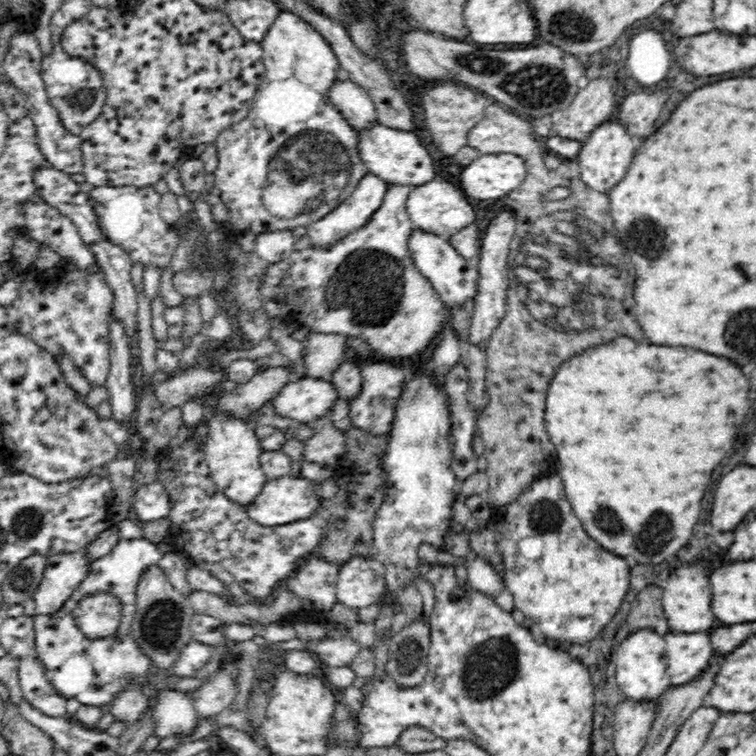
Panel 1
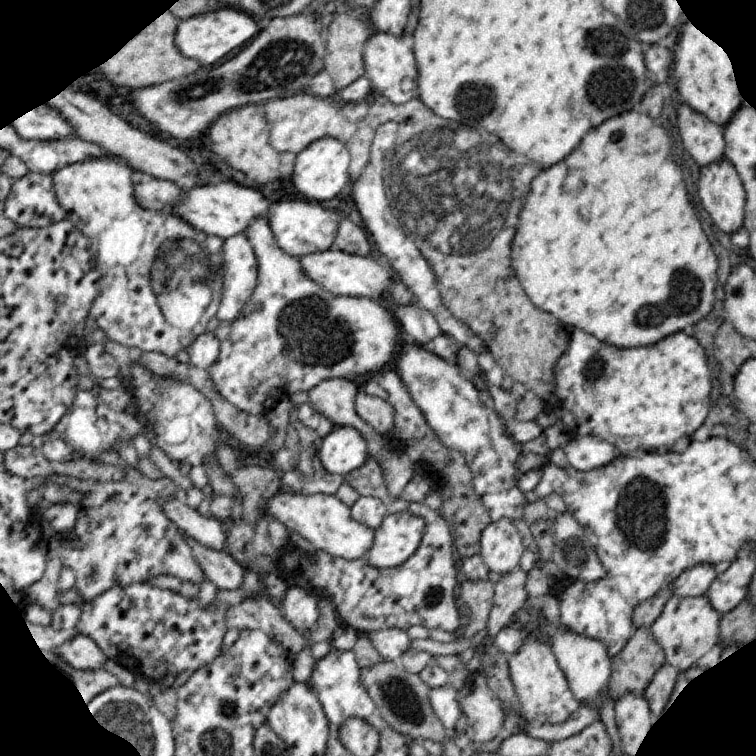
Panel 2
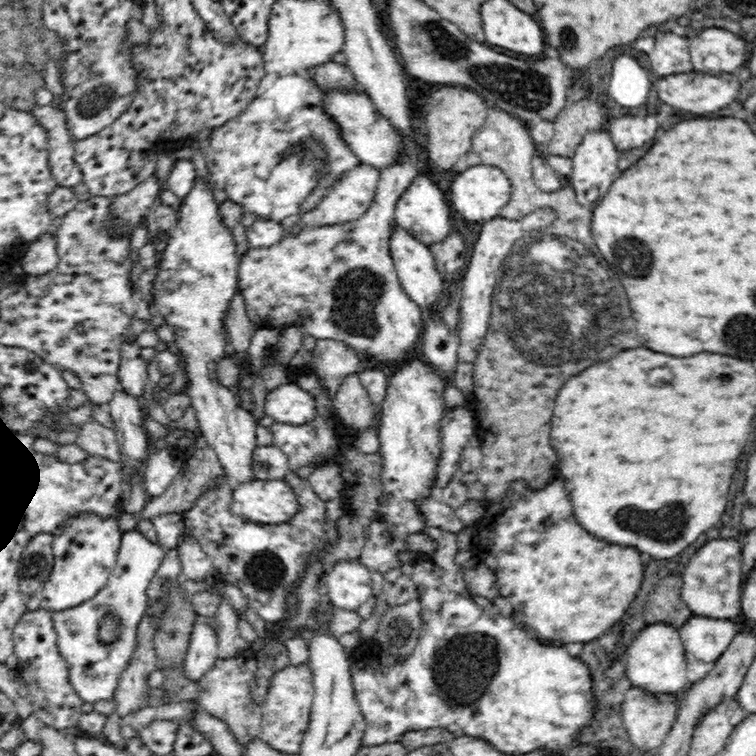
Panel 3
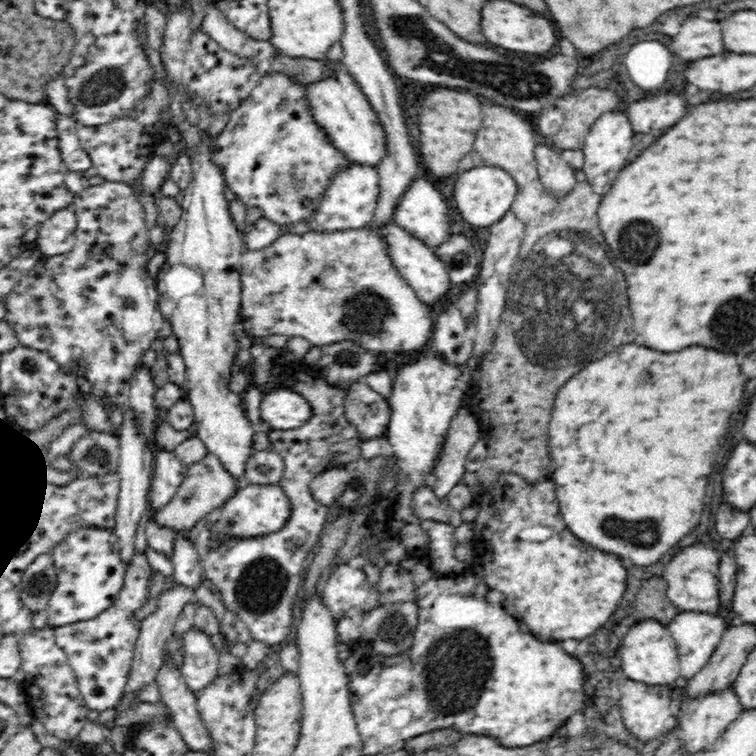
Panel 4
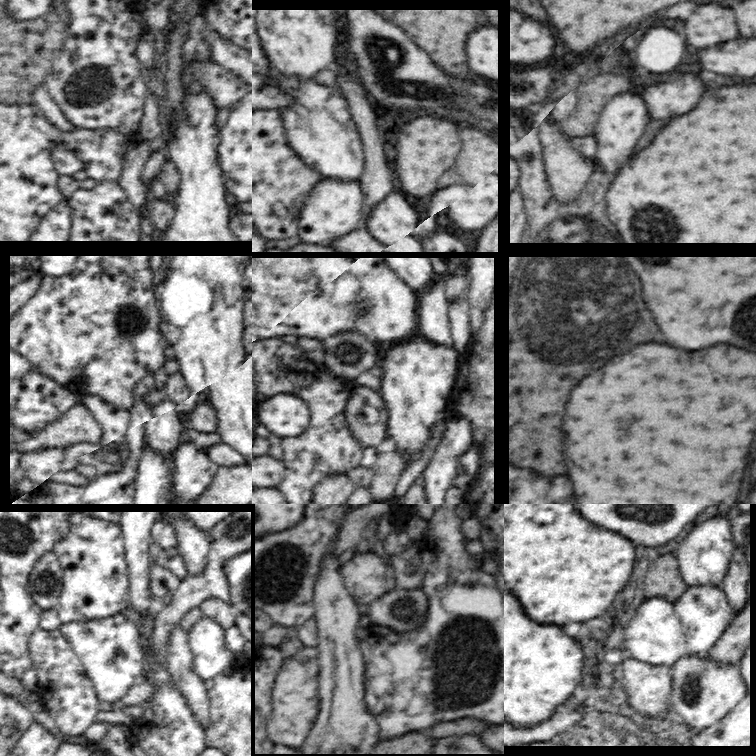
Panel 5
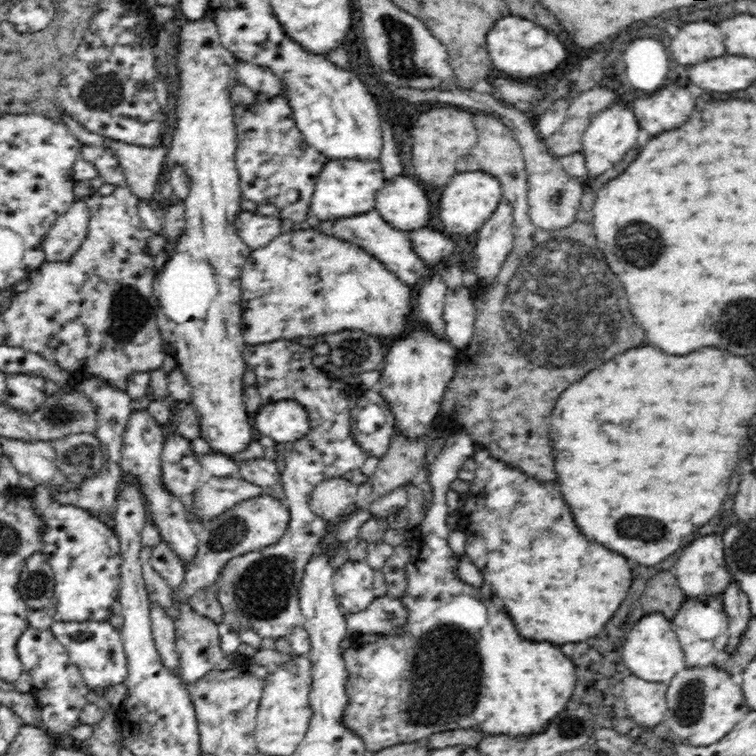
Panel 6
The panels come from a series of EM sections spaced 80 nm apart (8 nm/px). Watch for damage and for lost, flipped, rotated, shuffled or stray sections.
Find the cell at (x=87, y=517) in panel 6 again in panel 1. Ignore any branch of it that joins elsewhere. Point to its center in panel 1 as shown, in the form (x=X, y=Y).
(x=65, y=571)

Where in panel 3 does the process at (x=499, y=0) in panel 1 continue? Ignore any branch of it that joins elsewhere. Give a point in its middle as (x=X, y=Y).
(x=502, y=24)

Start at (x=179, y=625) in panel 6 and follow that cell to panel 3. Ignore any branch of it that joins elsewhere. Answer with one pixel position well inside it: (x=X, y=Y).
(x=204, y=650)

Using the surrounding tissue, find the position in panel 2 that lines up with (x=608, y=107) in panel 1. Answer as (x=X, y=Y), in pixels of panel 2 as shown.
(x=363, y=34)

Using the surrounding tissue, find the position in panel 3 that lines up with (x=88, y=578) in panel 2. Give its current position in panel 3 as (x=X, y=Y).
(x=11, y=322)

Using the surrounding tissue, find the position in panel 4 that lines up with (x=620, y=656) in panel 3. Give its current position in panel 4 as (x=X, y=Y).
(x=614, y=651)

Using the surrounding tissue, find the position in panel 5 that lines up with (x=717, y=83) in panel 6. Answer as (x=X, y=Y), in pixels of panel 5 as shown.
(x=731, y=67)

